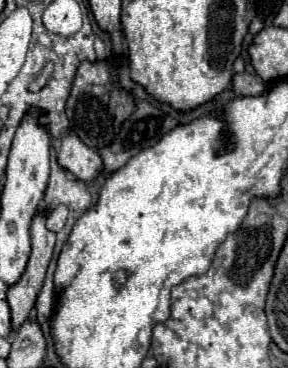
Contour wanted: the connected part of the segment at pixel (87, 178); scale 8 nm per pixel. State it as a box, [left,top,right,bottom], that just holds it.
[57,134,101,182]

